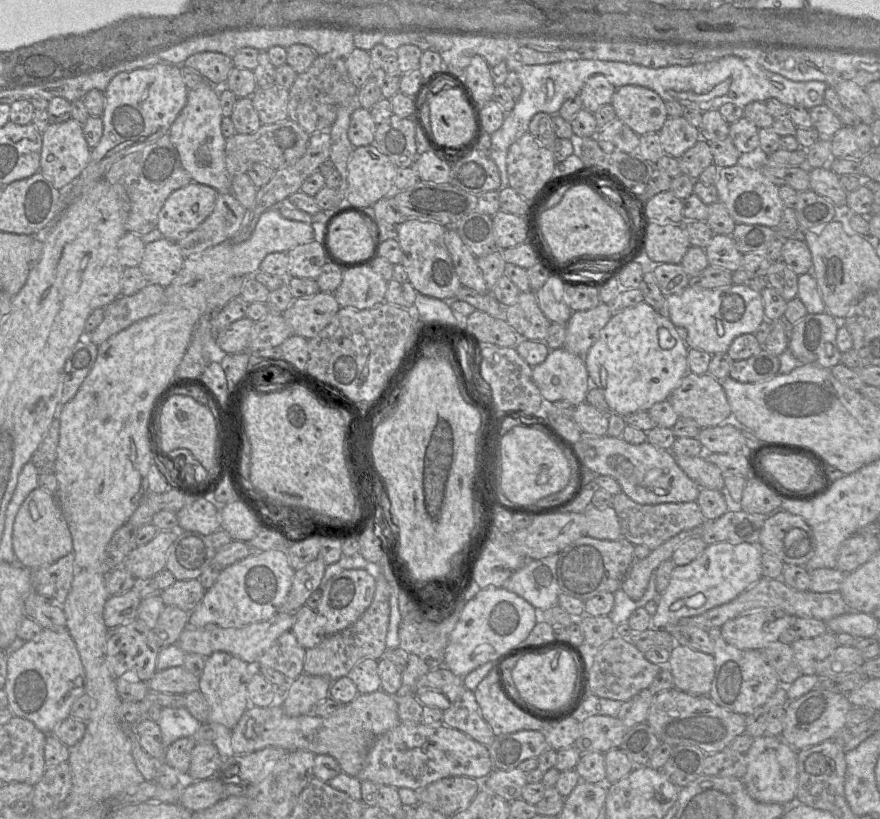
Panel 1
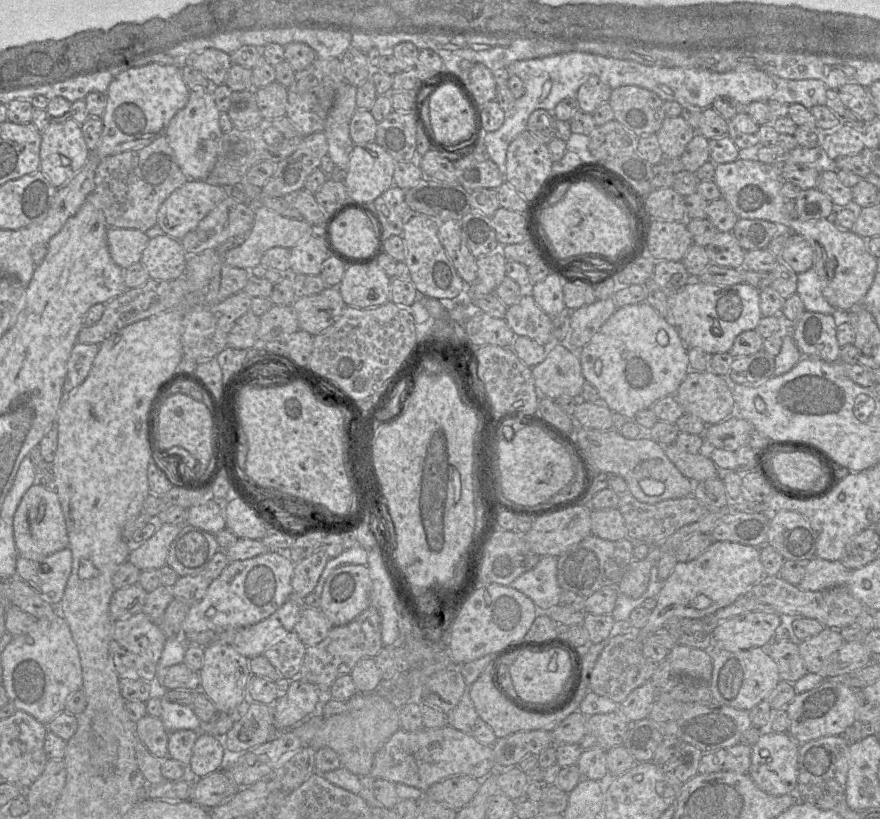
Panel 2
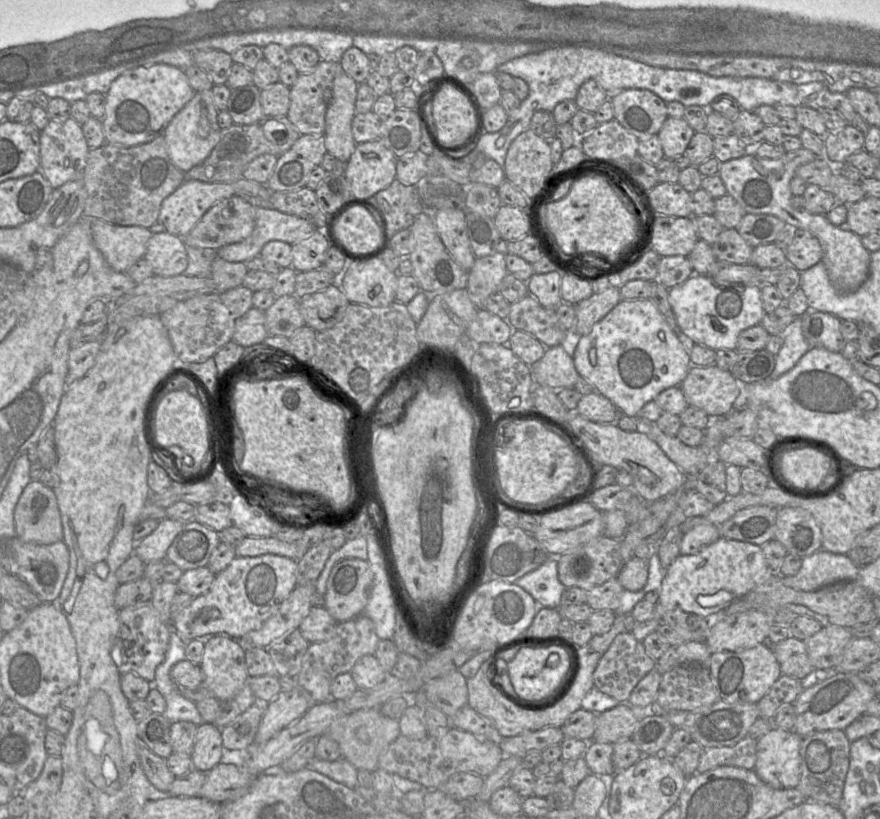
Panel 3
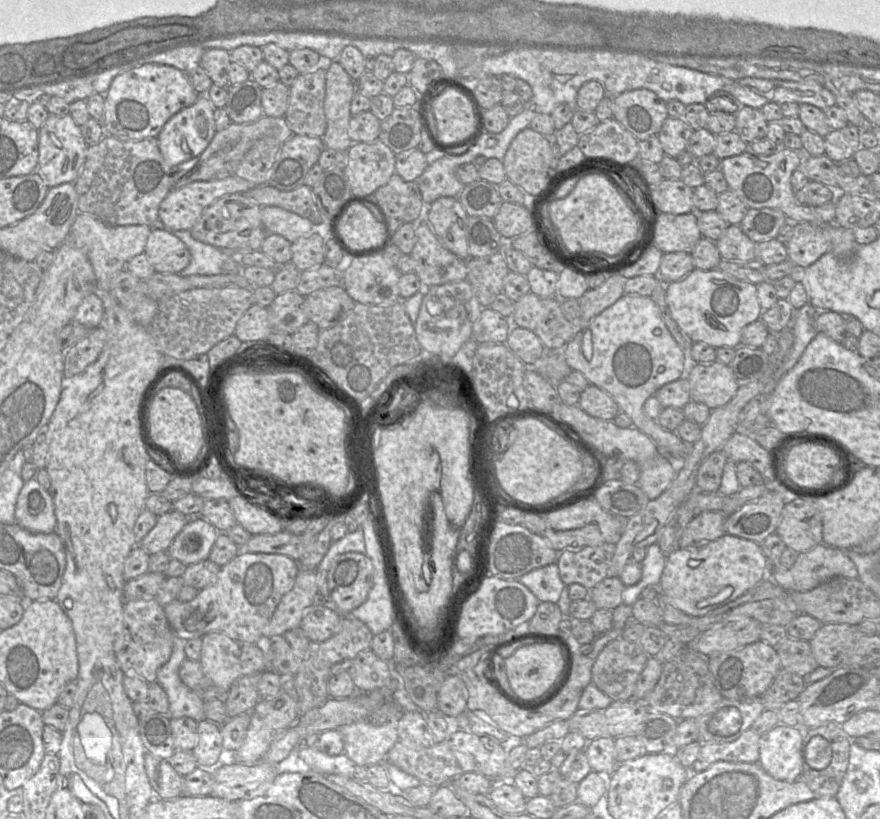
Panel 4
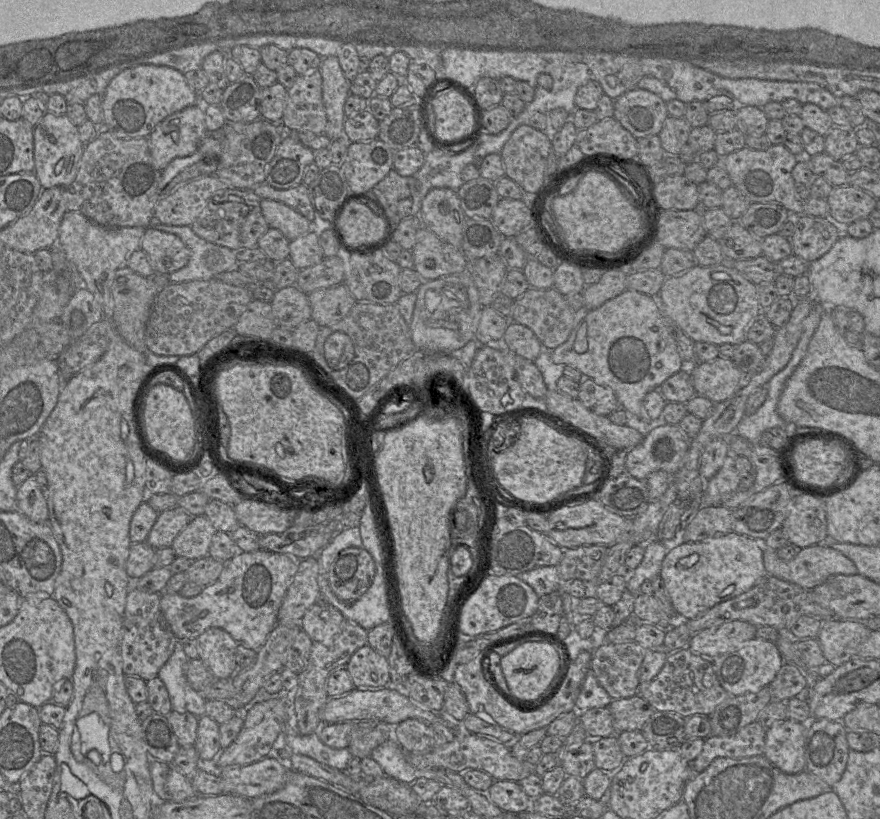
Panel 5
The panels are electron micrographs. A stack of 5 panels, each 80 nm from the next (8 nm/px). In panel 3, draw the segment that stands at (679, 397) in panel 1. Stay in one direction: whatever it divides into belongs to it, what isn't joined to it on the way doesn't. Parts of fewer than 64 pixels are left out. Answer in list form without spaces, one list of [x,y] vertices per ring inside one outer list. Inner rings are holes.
[[[716,364],[691,366],[685,379],[679,385],[688,405],[702,409],[711,418],[724,417],[733,410],[735,399],[740,393],[740,382],[729,370],[723,370]]]

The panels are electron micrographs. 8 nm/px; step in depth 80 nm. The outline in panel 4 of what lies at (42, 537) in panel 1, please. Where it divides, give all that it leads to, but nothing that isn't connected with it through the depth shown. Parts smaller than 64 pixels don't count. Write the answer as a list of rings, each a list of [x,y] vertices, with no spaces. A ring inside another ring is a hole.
[[[34,477],[24,485],[15,507],[15,523],[31,533],[52,533],[56,529],[53,499]]]

